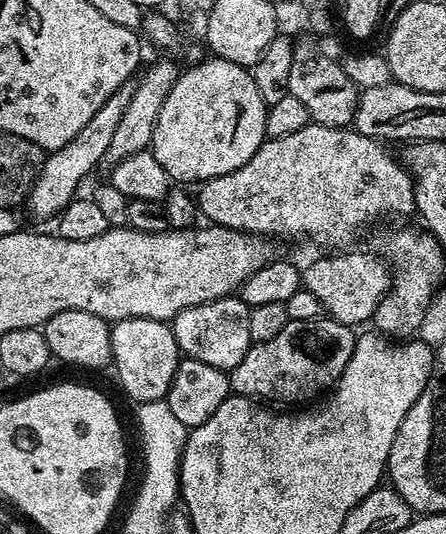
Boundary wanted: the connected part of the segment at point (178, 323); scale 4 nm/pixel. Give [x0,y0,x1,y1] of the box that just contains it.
[171,294,253,373]

